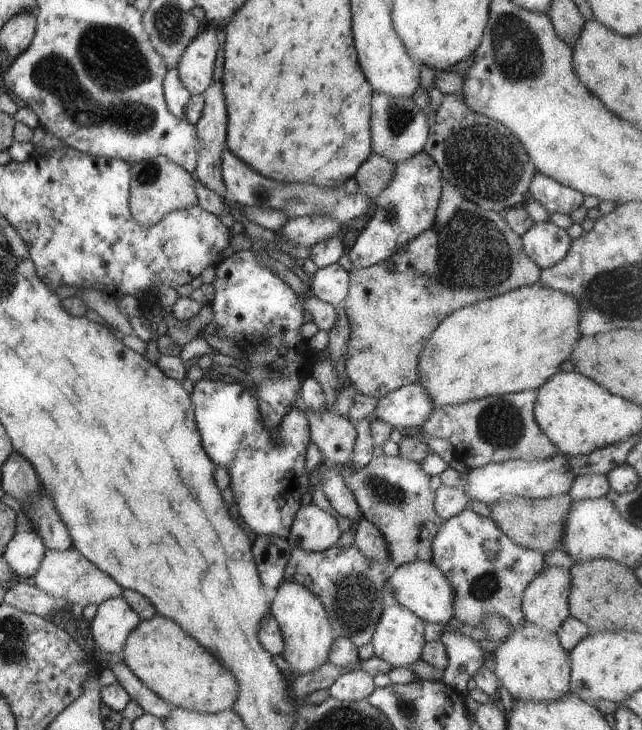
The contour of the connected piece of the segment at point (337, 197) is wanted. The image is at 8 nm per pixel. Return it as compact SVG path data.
M227 148L221 154L221 175L228 194L238 206L257 206L282 211L290 219L324 215L345 223L366 213L372 200L363 193L348 194L341 187L321 187L304 183L284 184L251 169L245 162L234 156Z

